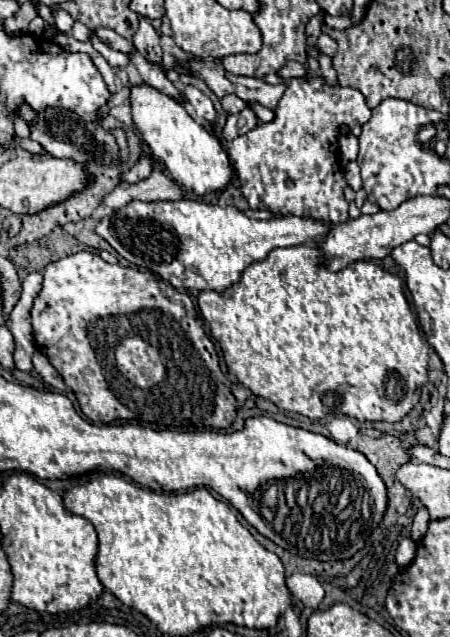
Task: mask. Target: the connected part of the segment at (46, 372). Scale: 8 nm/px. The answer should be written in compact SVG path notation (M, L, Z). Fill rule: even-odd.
M36 352L34 356L32 356L32 364L34 364L34 370L42 376L42 380L46 382L46 384L50 384L50 386L54 386L54 388L58 388L58 390L66 390L66 384L64 384L64 380L62 380L62 376L56 372L56 368L48 362L48 358L42 354L42 352Z

